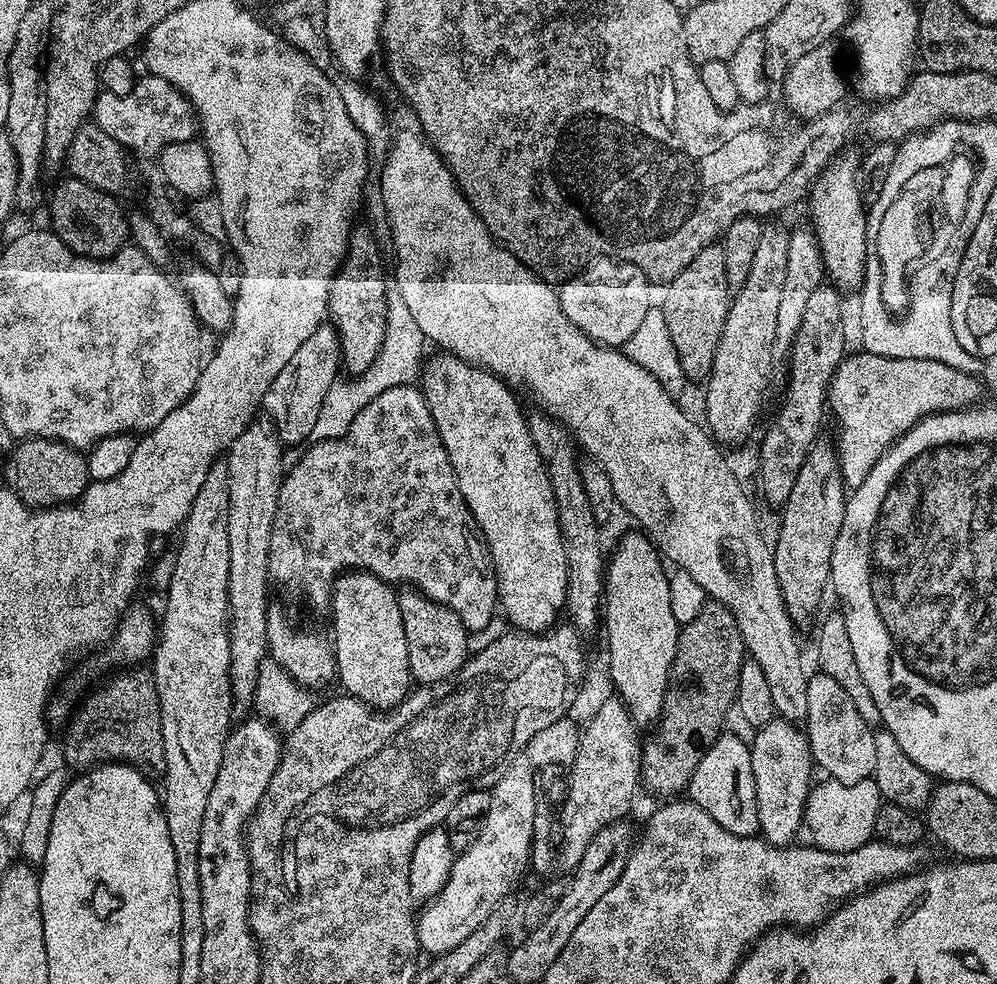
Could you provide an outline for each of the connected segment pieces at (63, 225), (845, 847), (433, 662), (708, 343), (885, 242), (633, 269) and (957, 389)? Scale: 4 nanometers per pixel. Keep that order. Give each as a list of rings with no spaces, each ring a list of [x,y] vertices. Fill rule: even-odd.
[[[64,178],[64,181],[53,190],[52,201],[48,204],[48,212],[52,215],[51,231],[55,232],[57,238],[77,256],[85,256],[87,260],[106,260],[125,247],[130,240],[128,217],[125,209],[120,209],[120,204],[116,200],[119,199],[113,193],[98,190],[81,180]]]
[[[824,778],[824,781],[813,783],[808,789],[808,797],[804,802],[804,824],[806,832],[812,835],[811,843],[824,852],[849,852],[858,846],[867,844],[873,839],[876,831],[876,819],[878,810],[882,803],[882,797],[875,780],[869,778],[862,782],[843,784],[831,778]]]
[[[404,590],[398,595],[398,610],[402,610],[402,630],[406,630],[406,650],[417,685],[427,686],[448,680],[469,658],[468,634],[462,618],[446,606],[426,598],[415,590]]]
[[[719,243],[698,250],[694,262],[678,274],[663,289],[662,307],[666,314],[666,327],[670,330],[670,342],[678,350],[678,362],[682,362],[685,381],[707,381],[714,366],[714,354],[718,350],[718,338],[722,338],[722,326],[726,326],[728,306],[733,293],[726,282],[726,265]]]
[[[943,167],[918,170],[900,189],[900,193],[892,197],[886,214],[882,214],[882,222],[878,230],[878,258],[882,266],[882,302],[889,313],[903,313],[908,306],[912,263],[924,252],[924,231],[927,230],[928,223],[932,220],[932,207],[935,209],[940,203],[940,184],[944,180],[944,174]]]
[[[597,258],[581,268],[575,276],[563,281],[559,285],[558,295],[566,318],[570,318],[578,330],[598,344],[623,349],[624,343],[646,319],[646,310],[654,307],[652,291],[653,285],[646,274],[638,270],[638,266],[615,258]]]
[[[857,350],[853,356],[852,353],[845,355],[828,387],[826,405],[831,419],[832,416],[836,419],[834,447],[845,489],[855,490],[862,486],[862,482],[866,482],[866,474],[874,470],[878,458],[882,458],[888,447],[899,436],[905,436],[919,420],[925,420],[934,412],[955,412],[958,408],[975,405],[980,396],[980,384],[976,379],[973,373],[954,370],[954,366],[934,362],[930,358],[890,358],[863,350]]]

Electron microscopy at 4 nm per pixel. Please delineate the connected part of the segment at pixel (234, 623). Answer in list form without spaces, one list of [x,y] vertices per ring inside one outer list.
[[[261,418],[248,424],[226,453],[230,480],[230,686],[232,703],[237,709],[253,703],[260,663],[268,656],[268,555],[280,487],[286,475],[283,451],[275,428]]]

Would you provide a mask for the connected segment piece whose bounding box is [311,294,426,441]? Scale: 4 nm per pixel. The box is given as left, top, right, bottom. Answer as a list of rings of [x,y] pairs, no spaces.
[[[389,295],[386,334],[382,338],[382,346],[374,362],[366,371],[359,373],[358,378],[348,378],[352,380],[337,378],[330,386],[330,390],[326,390],[326,398],[322,398],[322,406],[318,410],[318,422],[314,422],[311,439],[313,441],[341,440],[346,430],[350,428],[350,422],[354,422],[356,415],[371,400],[378,398],[382,390],[407,384],[415,385],[422,376],[424,347],[426,347],[424,335],[422,330],[418,330],[418,322],[410,318],[410,310],[406,307],[406,302],[402,302],[402,298],[398,295]]]

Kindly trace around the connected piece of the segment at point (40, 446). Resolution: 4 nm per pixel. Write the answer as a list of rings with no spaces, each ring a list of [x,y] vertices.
[[[34,436],[30,440],[19,441],[13,447],[10,459],[14,491],[17,498],[29,508],[55,508],[71,504],[88,489],[90,481],[85,453],[69,444]]]

